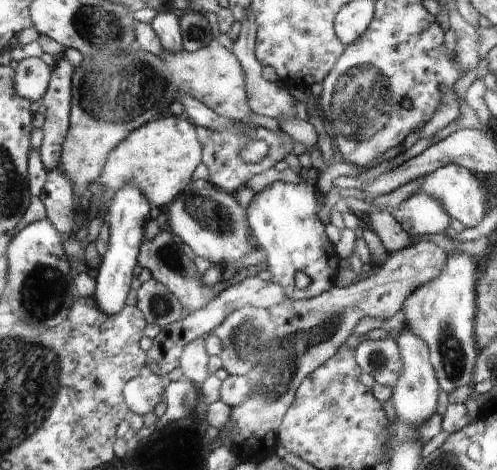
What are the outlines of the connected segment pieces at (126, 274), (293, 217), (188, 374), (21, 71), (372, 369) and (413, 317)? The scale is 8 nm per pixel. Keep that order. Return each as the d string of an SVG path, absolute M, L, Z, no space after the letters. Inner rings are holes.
M128 184L118 188L110 206L107 207L106 221L110 232L108 232L108 248L101 256L101 261L97 266L95 277L94 302L100 310L106 314L118 314L122 308L126 308L126 298L130 292L134 274L132 270L136 268L137 256L144 240L145 227L150 221L150 210L152 207L144 194Z
M274 181L254 195L246 210L247 222L258 242L257 247L266 253L265 269L272 274L272 282L284 288L288 299L318 297L336 285L341 258L324 234L325 224L316 216L316 194L310 184L282 184L282 181ZM297 272L310 277L311 282L307 287L300 289L296 286Z
M206 335L192 340L183 346L182 356L180 356L179 369L182 375L194 385L201 385L210 375L207 369L209 354L206 352L204 342L206 342Z
M38 57L24 58L15 69L15 89L18 93L31 100L40 100L47 93L51 82L52 68Z
M395 335L380 341L364 340L355 348L354 354L360 368L378 384L394 388L396 382L400 382L404 364Z
M454 252L446 256L446 264L438 278L418 286L402 306L407 327L425 340L430 360L438 379L439 387L450 394L464 384L472 385L472 374L476 364L476 342L474 342L474 314L476 312L476 290L474 290L474 260L470 254Z

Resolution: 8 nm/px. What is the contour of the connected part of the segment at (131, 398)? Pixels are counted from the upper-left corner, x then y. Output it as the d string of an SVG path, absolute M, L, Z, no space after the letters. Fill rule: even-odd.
M148 374L132 378L123 388L123 396L127 405L131 407L133 414L146 416L154 412L154 408L162 402L166 389L159 375Z

